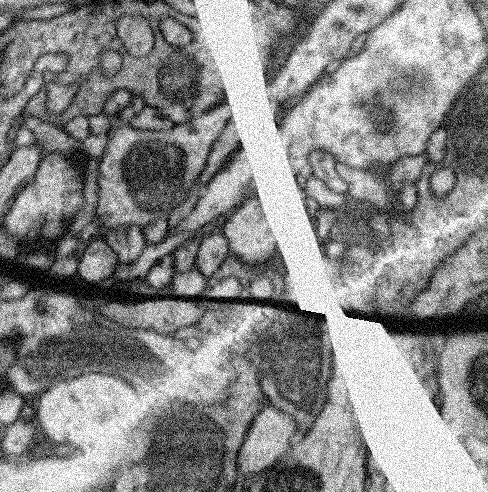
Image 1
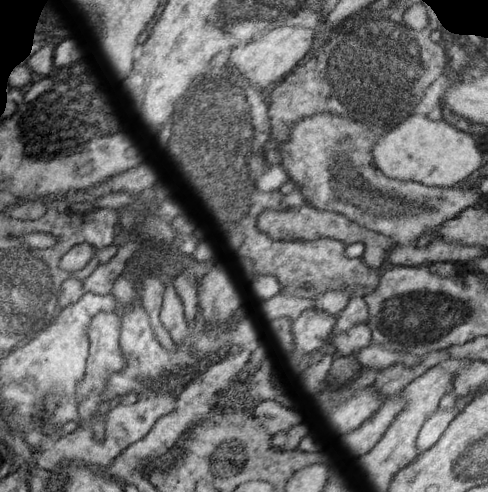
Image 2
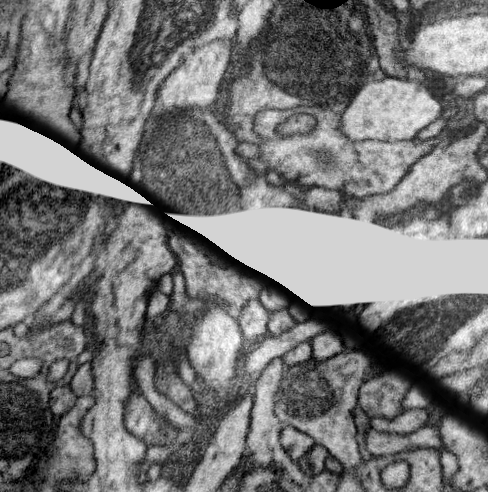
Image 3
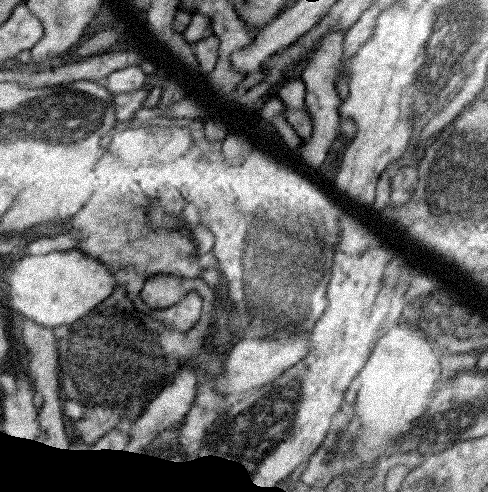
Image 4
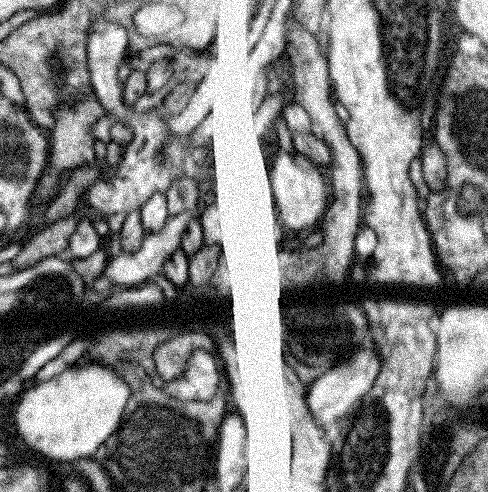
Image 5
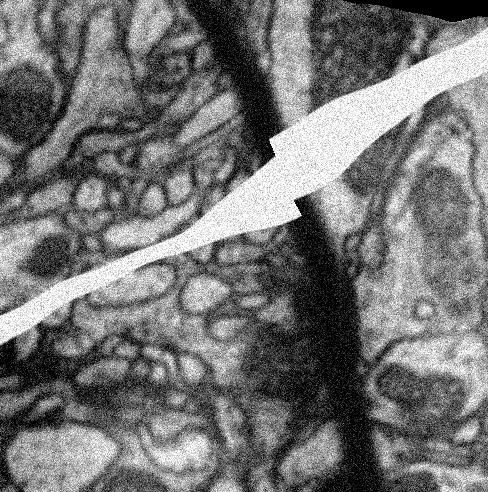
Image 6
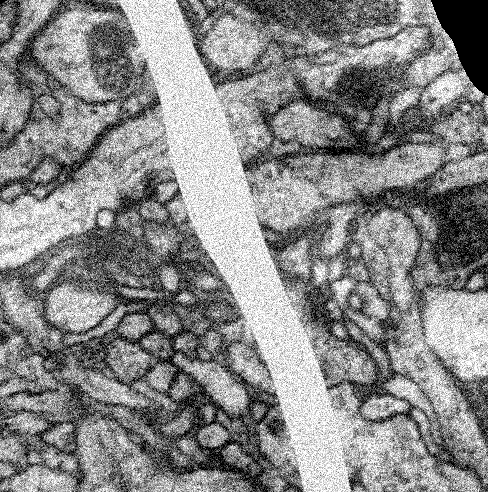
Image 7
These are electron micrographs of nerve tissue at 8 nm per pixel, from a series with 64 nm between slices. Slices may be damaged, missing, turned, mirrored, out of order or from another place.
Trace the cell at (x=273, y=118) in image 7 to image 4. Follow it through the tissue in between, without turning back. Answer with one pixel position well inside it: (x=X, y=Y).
(x=251, y=364)

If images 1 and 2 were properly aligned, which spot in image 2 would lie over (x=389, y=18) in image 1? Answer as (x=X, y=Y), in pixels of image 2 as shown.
(x=68, y=426)

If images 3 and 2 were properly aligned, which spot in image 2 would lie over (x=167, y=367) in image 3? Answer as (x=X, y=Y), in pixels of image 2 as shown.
(x=174, y=304)

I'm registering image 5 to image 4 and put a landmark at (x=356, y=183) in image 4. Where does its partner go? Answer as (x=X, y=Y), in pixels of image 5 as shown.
(x=394, y=189)

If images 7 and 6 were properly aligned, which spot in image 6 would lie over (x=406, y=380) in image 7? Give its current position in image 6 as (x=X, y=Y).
(x=40, y=380)

